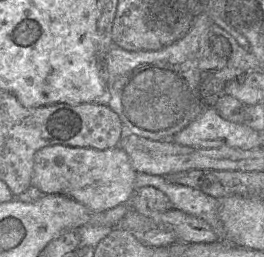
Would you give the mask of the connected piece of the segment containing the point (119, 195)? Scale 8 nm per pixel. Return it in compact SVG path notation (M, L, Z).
M52 145L35 153L31 184L44 194L70 197L93 212L102 212L129 203L136 191L136 174L120 147L98 150Z

